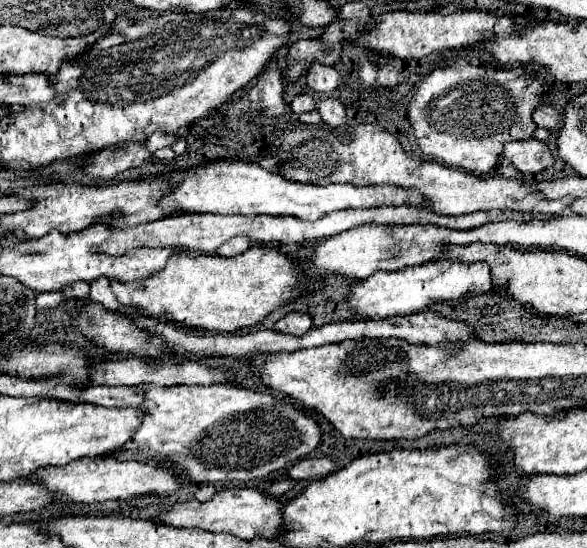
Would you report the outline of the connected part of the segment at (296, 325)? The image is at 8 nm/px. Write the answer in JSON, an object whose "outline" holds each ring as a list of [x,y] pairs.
{"outline":[[[292,311],[288,315],[284,315],[278,323],[276,323],[276,331],[280,333],[288,333],[288,335],[304,335],[312,329],[312,321],[306,313],[298,313]]]}

